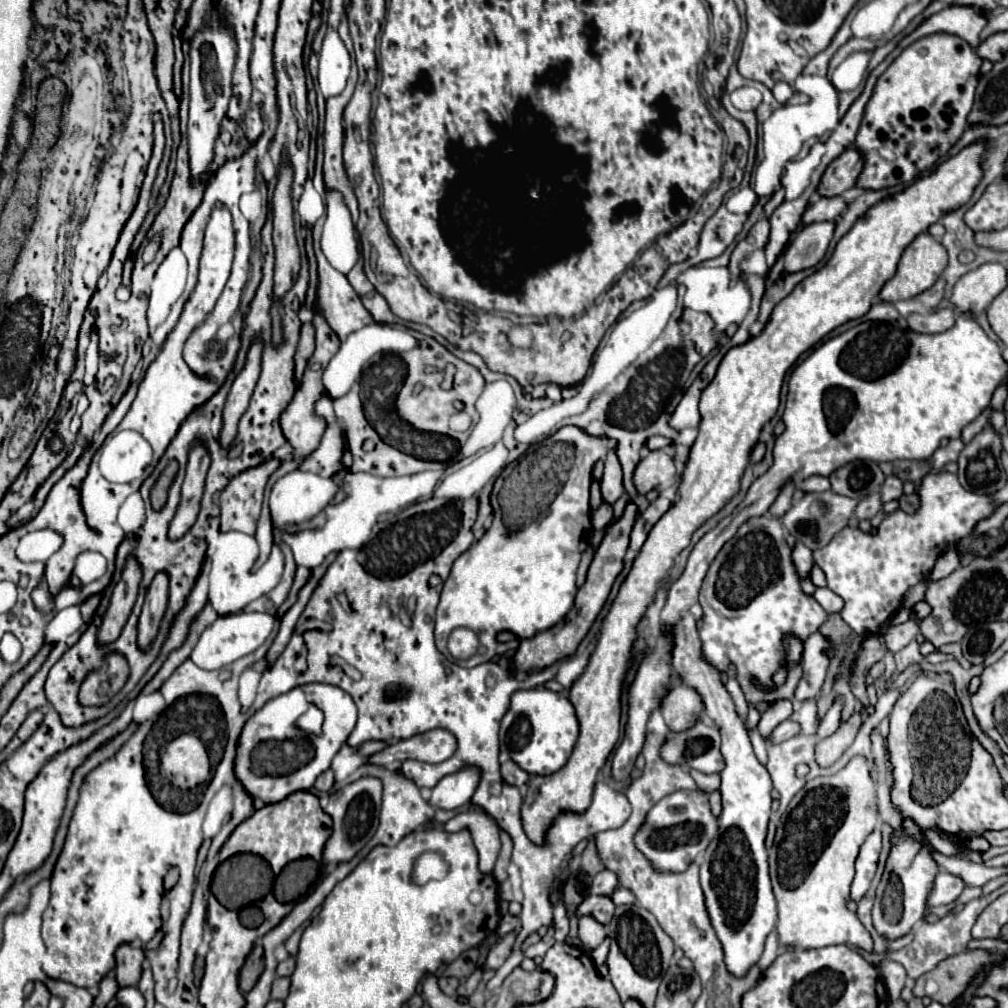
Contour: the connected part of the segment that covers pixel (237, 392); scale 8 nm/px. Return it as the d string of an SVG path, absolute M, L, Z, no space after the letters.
M253 340L247 352L245 366L231 384L231 390L223 408L223 430L221 430L223 448L227 448L237 436L237 424L249 406L249 398L261 374L261 354L263 354L263 342Z

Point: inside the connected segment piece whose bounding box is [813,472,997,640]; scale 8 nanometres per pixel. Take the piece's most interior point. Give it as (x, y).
(871, 572)

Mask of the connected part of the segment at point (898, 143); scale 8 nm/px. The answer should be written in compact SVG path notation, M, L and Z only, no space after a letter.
M949 32L923 36L895 58L895 62L877 80L869 108L865 108L865 120L857 132L855 146L865 156L865 168L857 180L859 188L879 190L897 184L909 184L921 172L931 168L941 156L945 156L951 146L955 146L967 126L967 114L973 106L981 62L983 60L975 54L969 42Z

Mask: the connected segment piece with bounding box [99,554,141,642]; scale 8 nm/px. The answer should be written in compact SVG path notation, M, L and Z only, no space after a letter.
M131 554L127 556L121 580L113 588L113 596L109 602L109 608L105 612L103 624L99 628L99 642L113 642L121 634L121 628L125 620L129 618L129 612L137 598L137 588L141 582L141 564Z

